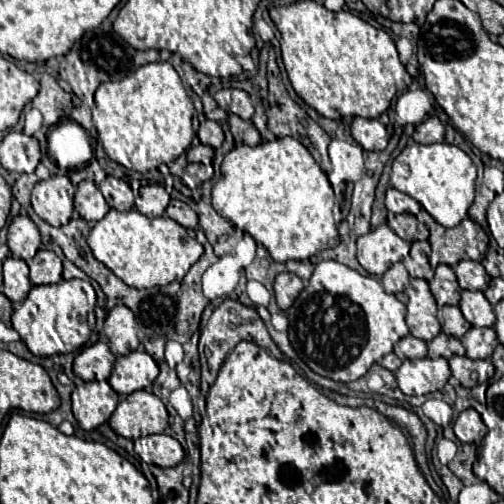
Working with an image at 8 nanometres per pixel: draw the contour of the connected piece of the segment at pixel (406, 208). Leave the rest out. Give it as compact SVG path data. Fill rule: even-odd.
M389 188L387 190L387 198L385 198L385 206L389 212L395 212L395 214L403 214L403 212L409 212L409 214L417 214L421 210L421 204L417 200L413 200L411 196L395 190L395 188Z

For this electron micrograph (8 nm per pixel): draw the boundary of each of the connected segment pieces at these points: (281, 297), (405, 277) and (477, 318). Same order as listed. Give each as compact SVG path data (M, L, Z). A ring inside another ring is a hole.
M283 272L275 278L275 298L277 298L277 306L285 312L289 310L289 306L293 304L293 300L301 294L303 290L303 282L297 274L291 272Z
M401 262L393 264L393 266L383 274L383 278L381 278L381 284L383 284L385 292L389 292L389 294L403 292L409 282L409 272L405 270L405 266L403 266Z
M461 290L459 308L471 326L493 326L495 324L493 306L489 304L483 292Z

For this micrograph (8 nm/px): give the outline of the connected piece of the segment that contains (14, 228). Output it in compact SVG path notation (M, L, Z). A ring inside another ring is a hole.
M15 216L7 228L7 246L15 258L29 260L41 246L41 236L29 216Z

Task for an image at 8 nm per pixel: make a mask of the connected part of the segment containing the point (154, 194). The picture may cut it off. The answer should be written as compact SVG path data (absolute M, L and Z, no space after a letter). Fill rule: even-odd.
M147 184L141 186L139 196L135 198L135 208L145 214L147 218L157 218L165 214L165 208L169 204L169 194L159 184Z

